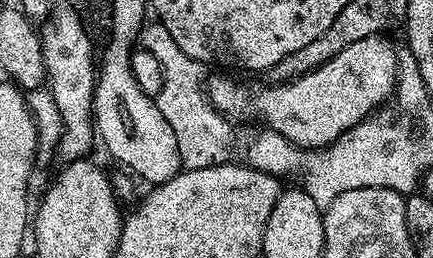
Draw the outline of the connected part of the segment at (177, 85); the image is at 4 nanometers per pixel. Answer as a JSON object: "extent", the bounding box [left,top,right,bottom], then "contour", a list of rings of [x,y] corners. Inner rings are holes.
{"extent":[140,23,238,169],"contour":[[[160,23],[147,24],[140,37],[143,42],[152,43],[156,59],[160,59],[164,71],[164,87],[160,87],[156,100],[160,115],[172,123],[172,131],[176,131],[180,139],[185,168],[203,169],[209,165],[227,164],[233,158],[230,156],[238,149],[238,133],[230,126],[233,124],[210,103],[207,66],[192,59],[192,55],[184,55],[176,39],[172,39],[172,35],[168,35]]]}

